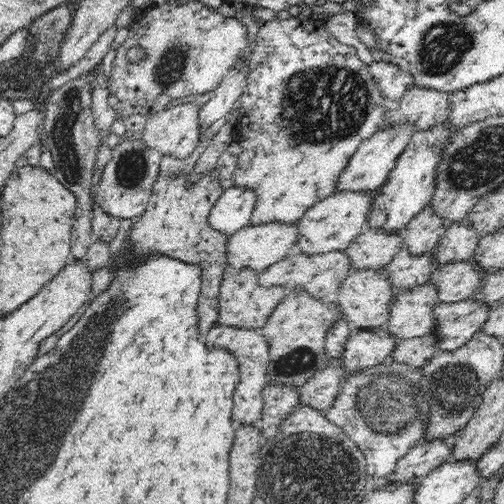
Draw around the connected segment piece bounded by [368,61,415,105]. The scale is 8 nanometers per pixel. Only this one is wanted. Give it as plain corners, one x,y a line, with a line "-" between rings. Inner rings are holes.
373,61
368,64
368,67
391,105
397,103
402,95
415,85
414,75
398,64

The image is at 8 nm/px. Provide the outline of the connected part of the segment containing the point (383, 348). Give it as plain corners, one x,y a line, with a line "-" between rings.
387,326
377,327
376,329
357,329
350,333
348,343
346,344
346,351
344,352
342,360
346,370
345,376
358,372
360,369
378,366
392,358
394,350
400,339
394,337

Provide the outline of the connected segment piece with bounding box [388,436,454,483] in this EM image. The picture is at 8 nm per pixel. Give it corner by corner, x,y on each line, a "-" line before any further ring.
454,436
424,440
420,445
412,447
404,458
398,461
389,482
414,481
430,475
436,468
452,458

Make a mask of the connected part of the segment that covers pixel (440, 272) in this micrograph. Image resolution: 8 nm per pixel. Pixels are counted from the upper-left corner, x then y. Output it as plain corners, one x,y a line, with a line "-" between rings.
470,258
439,264
428,282
438,287
438,302
453,303
477,293
488,272
476,259

